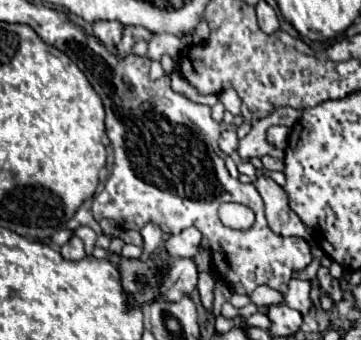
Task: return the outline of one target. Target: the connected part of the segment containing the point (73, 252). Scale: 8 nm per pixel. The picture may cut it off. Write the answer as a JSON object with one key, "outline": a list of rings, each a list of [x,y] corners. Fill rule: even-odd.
{"outline":[[[72,237],[66,245],[62,245],[60,253],[62,253],[62,257],[68,259],[68,261],[80,261],[80,259],[86,257],[84,243],[82,243],[82,239],[78,239],[78,237]]]}

